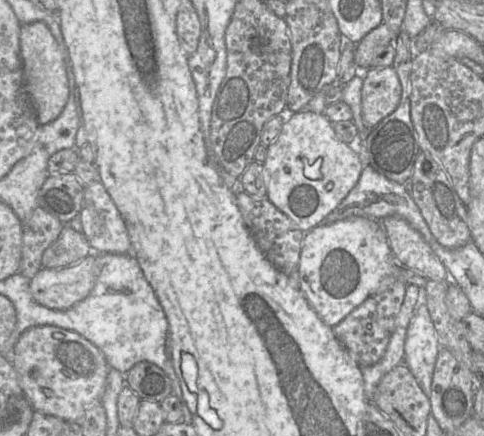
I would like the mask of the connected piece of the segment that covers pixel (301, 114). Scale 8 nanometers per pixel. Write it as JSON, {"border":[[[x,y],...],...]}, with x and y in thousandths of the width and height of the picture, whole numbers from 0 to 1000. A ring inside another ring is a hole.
{"border":[[[622,252],[603,261],[599,271],[587,271],[587,282],[574,314],[554,335],[552,360],[543,374],[548,404],[550,404],[550,427],[552,427],[552,454],[554,459],[574,477],[583,489],[595,495],[620,528],[626,532],[636,532],[653,518],[663,516],[663,509],[686,486],[707,459],[719,447],[719,443],[731,431],[744,408],[748,394],[748,381],[740,353],[717,330],[707,326],[692,307],[682,280],[669,261],[649,259],[636,252]],[[657,362],[665,365],[661,406],[655,411],[640,411],[628,401],[630,378],[647,376]]]}

